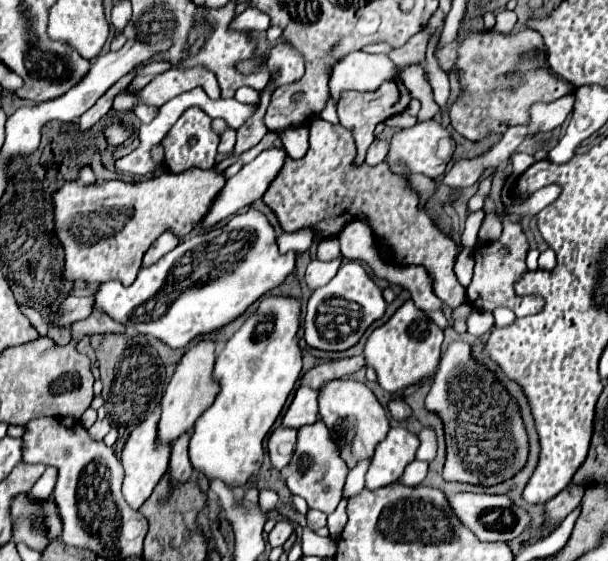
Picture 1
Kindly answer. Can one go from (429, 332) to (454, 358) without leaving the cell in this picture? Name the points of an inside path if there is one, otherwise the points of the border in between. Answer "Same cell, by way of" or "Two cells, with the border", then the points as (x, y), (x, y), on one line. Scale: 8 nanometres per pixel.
Two cells, with the border (430, 381), (433, 378), (434, 374), (436, 374), (436, 372), (438, 371), (438, 366), (440, 360), (442, 359), (442, 355)

